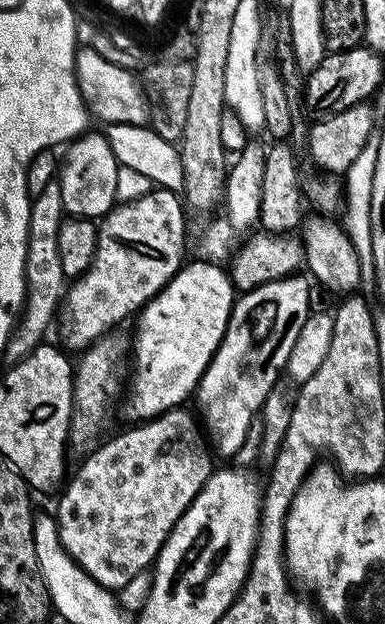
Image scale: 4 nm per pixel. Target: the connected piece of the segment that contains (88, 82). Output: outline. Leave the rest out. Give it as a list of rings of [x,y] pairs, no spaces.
[[[81,47],[77,50],[77,58],[75,59],[75,67],[73,73],[77,77],[77,86],[81,92],[81,97],[85,101],[85,108],[94,118],[97,117],[101,121],[106,121],[109,127],[114,125],[140,125],[144,126],[150,120],[151,110],[149,102],[145,96],[142,84],[137,81],[130,70],[125,69],[123,66],[116,65],[103,59],[102,55],[97,54],[94,49],[90,47]]]

